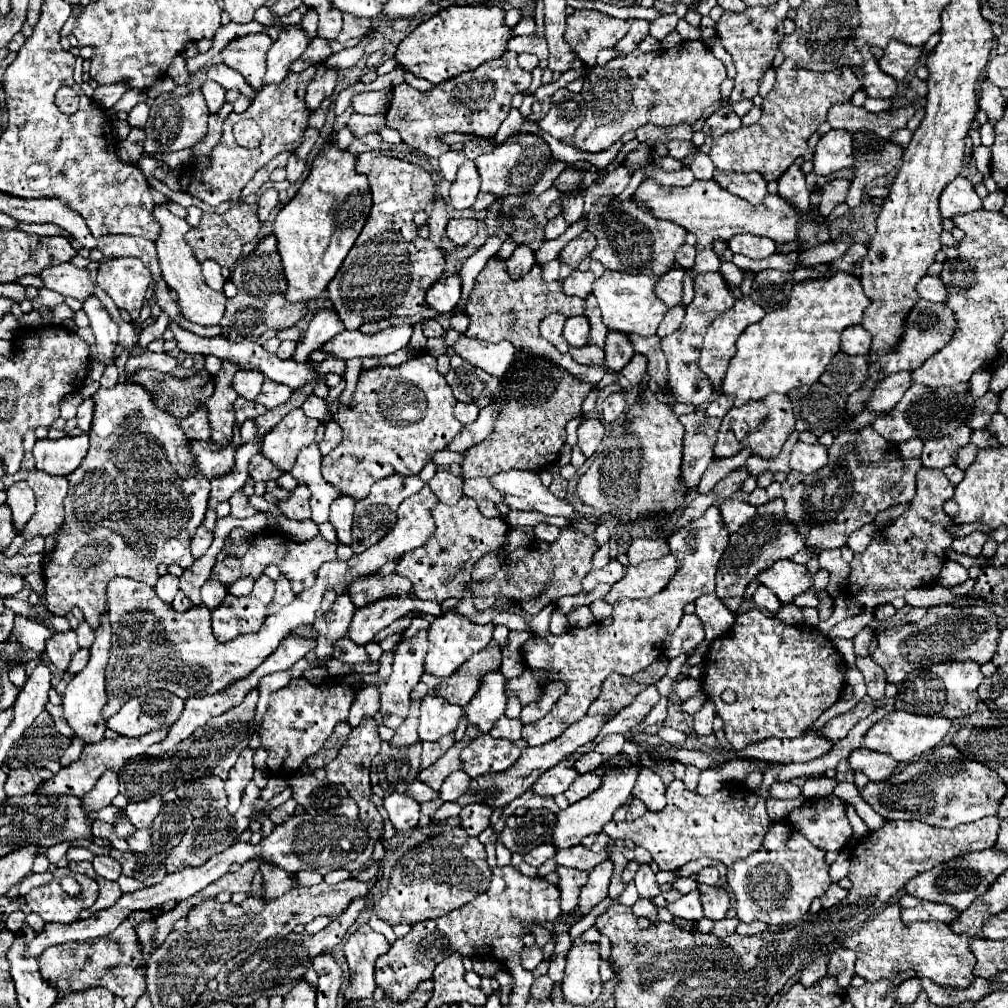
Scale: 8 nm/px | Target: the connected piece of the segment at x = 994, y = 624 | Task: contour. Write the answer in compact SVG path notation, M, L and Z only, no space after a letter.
M938 605L930 607L928 613L918 623L882 631L878 635L878 647L870 657L886 671L886 679L890 683L902 683L908 673L942 661L972 659L976 663L988 663L994 657L998 635L1000 635L1000 617L992 613L988 607Z

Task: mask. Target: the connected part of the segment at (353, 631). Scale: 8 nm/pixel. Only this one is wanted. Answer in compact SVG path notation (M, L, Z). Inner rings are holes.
M414 593L410 595L398 595L398 599L380 599L374 603L368 603L368 607L360 607L354 613L348 637L354 643L368 643L374 639L374 635L388 627L392 621L400 619L402 615L410 611L420 611L420 613L430 613L430 615L440 615L442 607L438 601L422 601Z

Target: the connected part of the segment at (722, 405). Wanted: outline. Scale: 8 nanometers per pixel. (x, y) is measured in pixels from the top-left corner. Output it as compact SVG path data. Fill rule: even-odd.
M720 395L718 399L714 399L708 407L706 407L706 415L710 417L723 418L726 415L727 409L732 407L732 397L726 397L726 395Z

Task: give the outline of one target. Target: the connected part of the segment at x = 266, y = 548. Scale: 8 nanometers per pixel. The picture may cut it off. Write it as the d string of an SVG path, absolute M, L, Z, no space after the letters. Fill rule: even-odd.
M266 529L266 531L260 531L258 535L254 535L254 543L250 545L250 549L246 551L244 557L240 557L240 559L226 557L226 559L218 561L212 569L212 577L228 587L230 583L234 583L240 577L258 579L266 565L278 565L282 575L286 575L292 581L292 591L298 595L298 593L310 589L314 585L314 579L316 579L320 565L324 561L334 561L334 559L336 559L336 545L328 543L322 535L316 535L314 539L300 543L300 541L290 539L288 535L282 535L282 533L268 535L268 529Z

